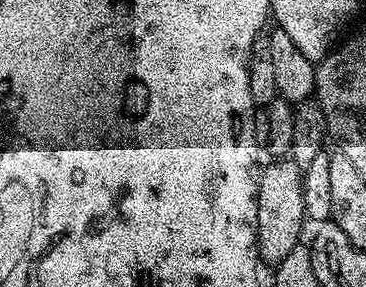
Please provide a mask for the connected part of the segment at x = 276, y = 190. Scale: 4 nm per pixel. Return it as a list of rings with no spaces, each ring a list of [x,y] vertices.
[[[290,157],[280,158],[278,161],[262,168],[259,176],[259,194],[257,196],[257,241],[259,242],[259,257],[264,264],[278,265],[293,253],[295,247],[300,246],[299,234],[303,231],[305,216],[303,213],[303,185],[301,169]]]

